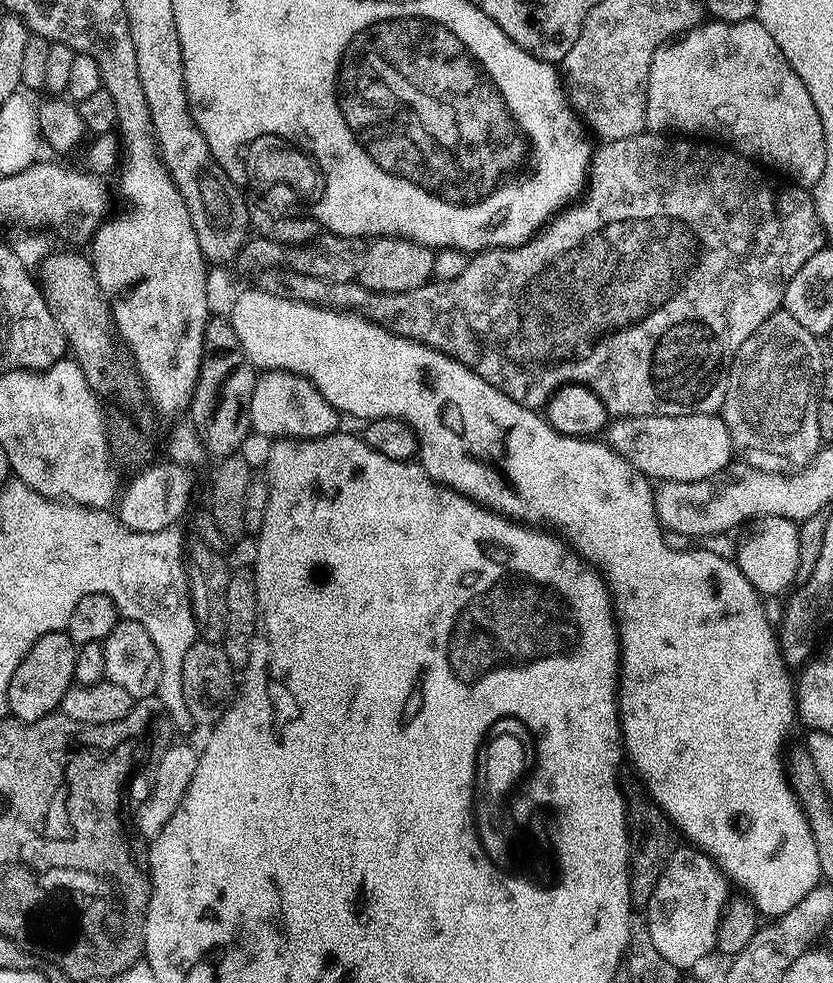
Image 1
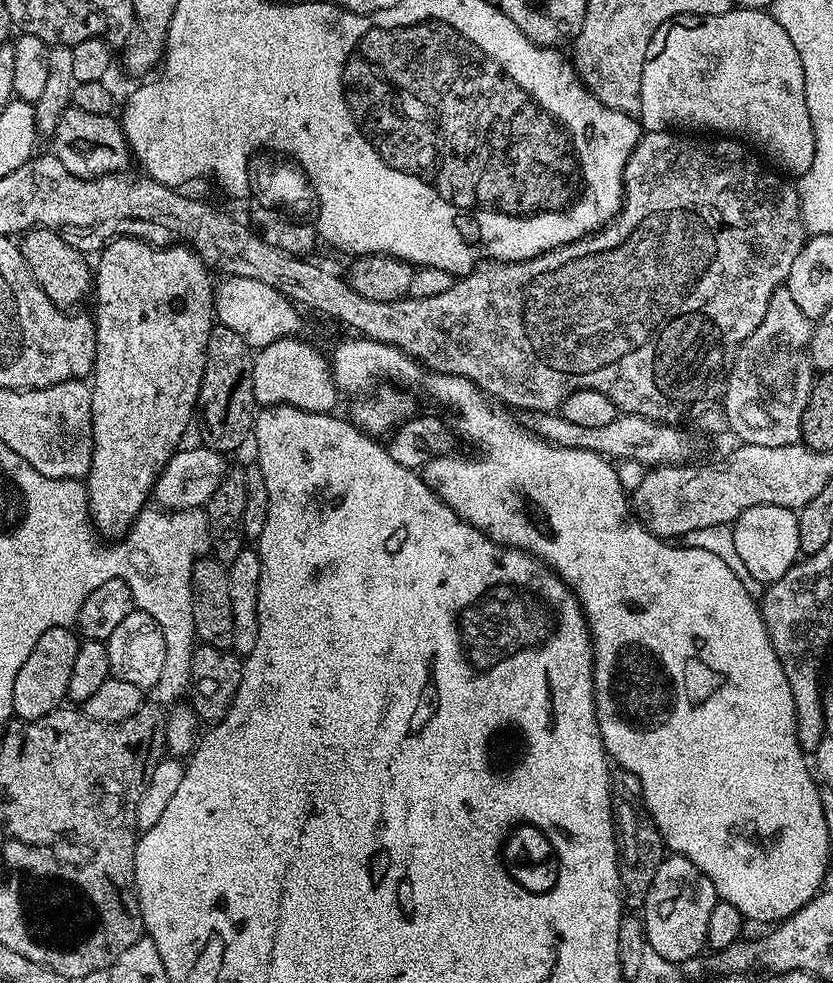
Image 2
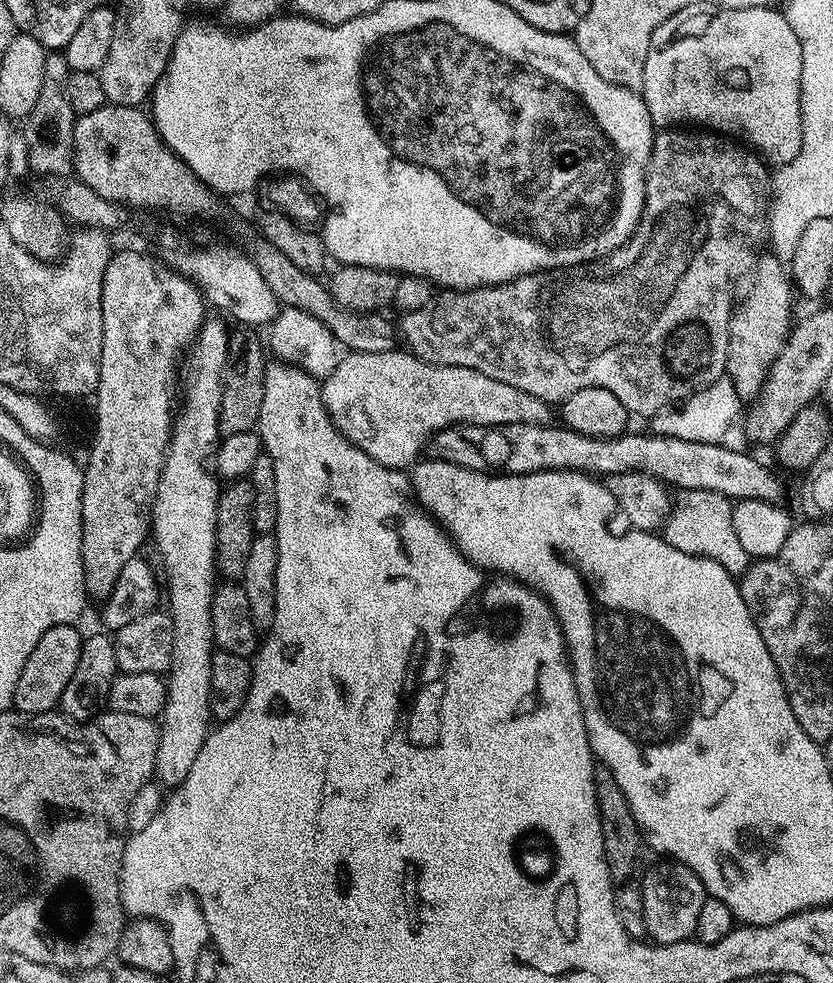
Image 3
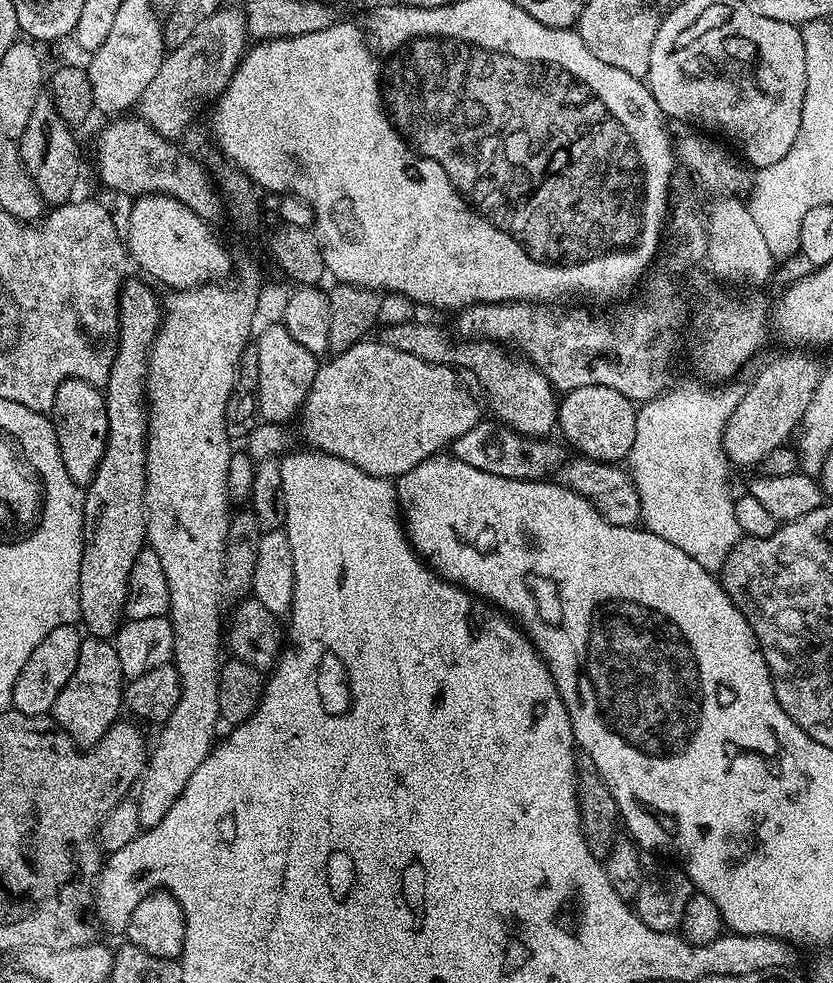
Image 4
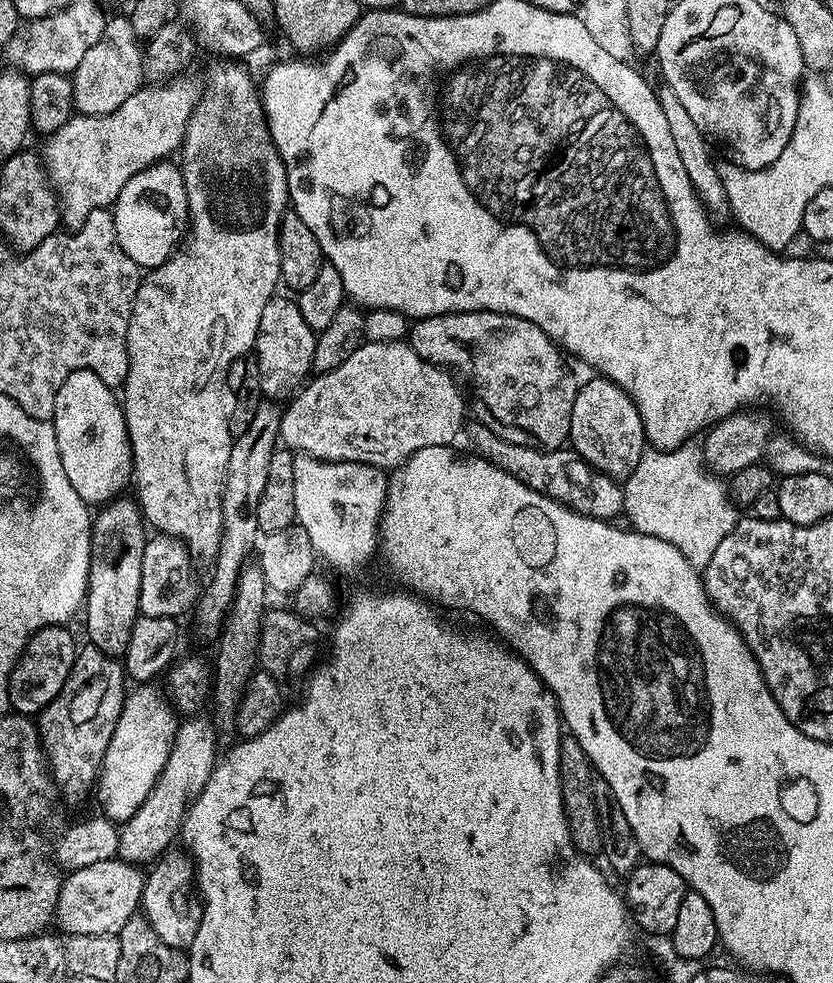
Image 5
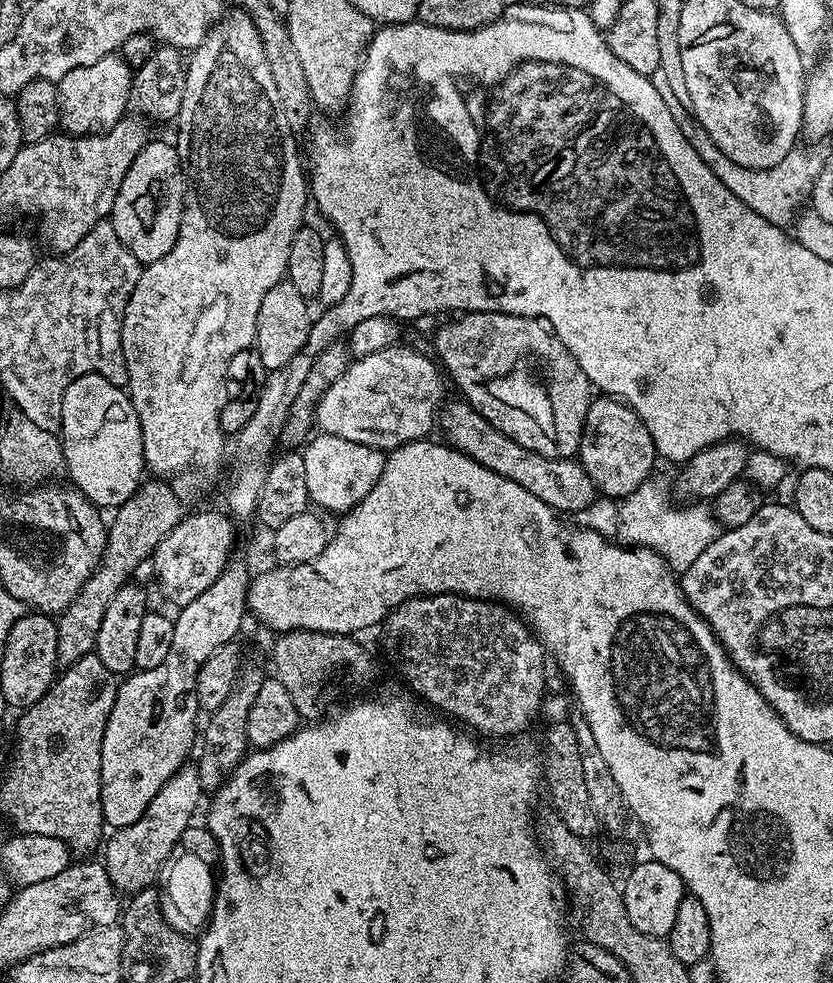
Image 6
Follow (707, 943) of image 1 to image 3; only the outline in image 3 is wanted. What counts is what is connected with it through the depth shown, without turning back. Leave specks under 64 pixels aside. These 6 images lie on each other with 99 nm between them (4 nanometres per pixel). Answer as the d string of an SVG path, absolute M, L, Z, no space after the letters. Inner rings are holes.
M660 862L644 876L644 884L639 890L644 896L644 921L646 933L657 944L673 944L693 939L698 926L698 910L702 910L702 902L706 893L698 874L690 870L690 866L675 862Z

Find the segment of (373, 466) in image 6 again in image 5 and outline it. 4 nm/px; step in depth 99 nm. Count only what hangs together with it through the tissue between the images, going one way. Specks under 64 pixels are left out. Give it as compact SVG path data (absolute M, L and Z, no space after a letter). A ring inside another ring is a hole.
M303 454L294 462L294 506L296 523L306 530L317 557L332 568L344 572L347 568L360 568L371 556L378 552L380 516L384 513L384 503L388 493L388 476L381 469L358 462L338 462L337 460L316 460Z

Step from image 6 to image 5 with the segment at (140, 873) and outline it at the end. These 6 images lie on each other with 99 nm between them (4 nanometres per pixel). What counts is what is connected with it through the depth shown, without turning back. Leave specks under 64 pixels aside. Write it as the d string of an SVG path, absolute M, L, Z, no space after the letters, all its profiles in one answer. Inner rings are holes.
M196 714L179 725L176 737L170 750L170 758L166 758L166 766L162 766L162 774L158 774L158 782L154 782L154 790L146 794L146 802L138 806L134 818L119 825L120 850L119 859L137 866L147 865L155 861L161 854L177 843L184 816L188 813L188 805L196 799L196 795L206 786L210 774L218 763L216 739L218 733L215 723L207 715Z

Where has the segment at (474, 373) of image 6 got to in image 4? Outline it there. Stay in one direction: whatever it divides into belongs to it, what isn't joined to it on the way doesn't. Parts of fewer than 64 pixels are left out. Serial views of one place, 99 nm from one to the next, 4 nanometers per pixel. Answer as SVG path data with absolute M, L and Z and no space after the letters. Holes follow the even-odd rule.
M417 318L410 322L402 322L402 326L381 327L378 339L381 344L394 346L394 350L402 350L402 354L414 354L414 358L422 358L435 364L447 362L449 365L465 364L476 371L484 392L488 395L488 404L492 407L491 415L502 424L523 436L544 438L558 424L558 393L552 383L523 358L515 355L503 356L495 347L484 342L460 342L456 345L448 341L448 336L436 324L423 324L423 319Z

